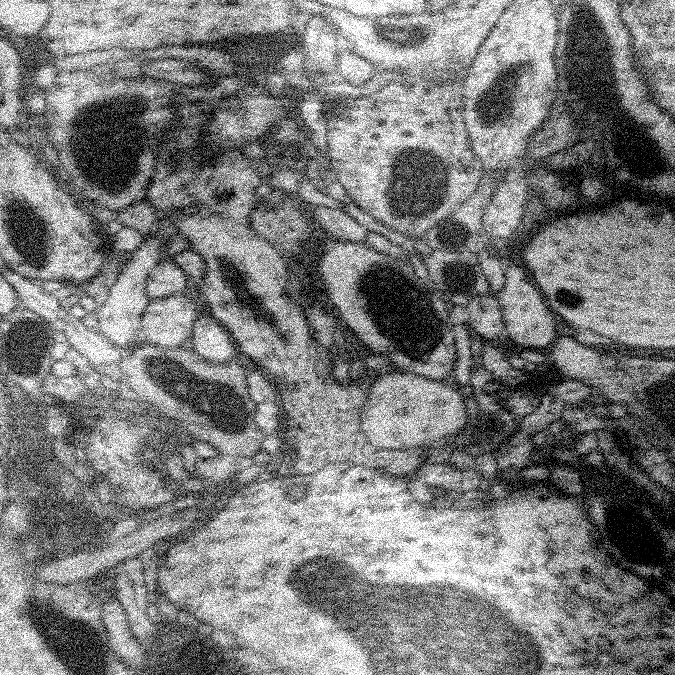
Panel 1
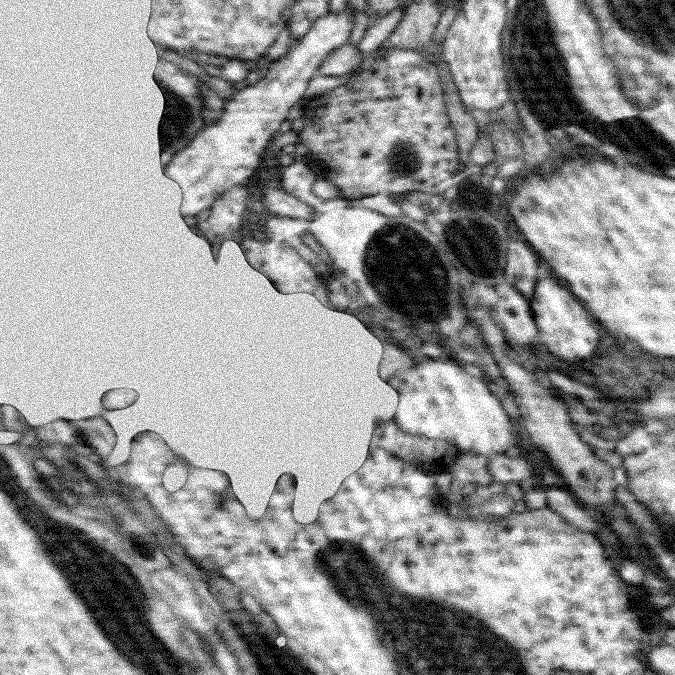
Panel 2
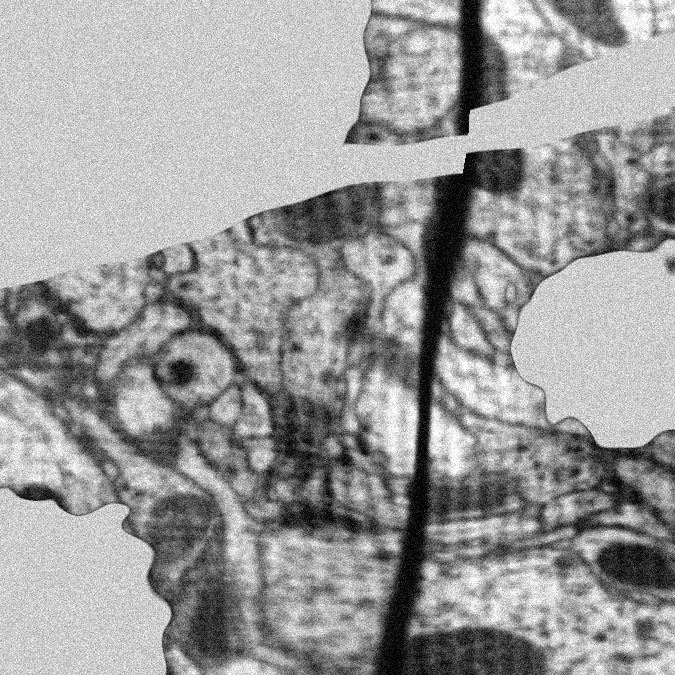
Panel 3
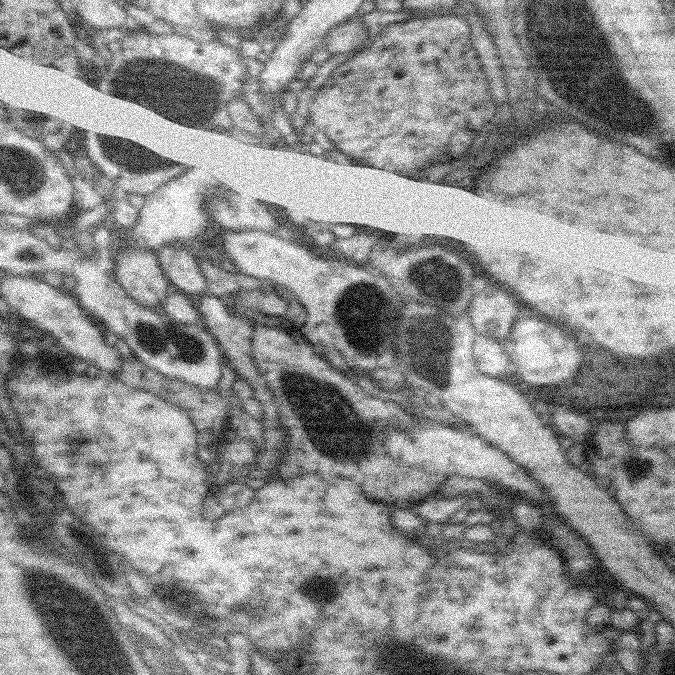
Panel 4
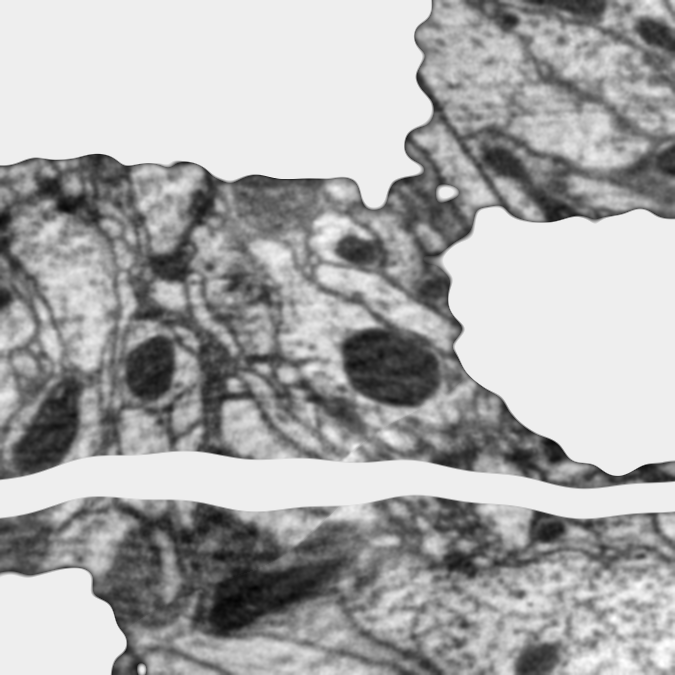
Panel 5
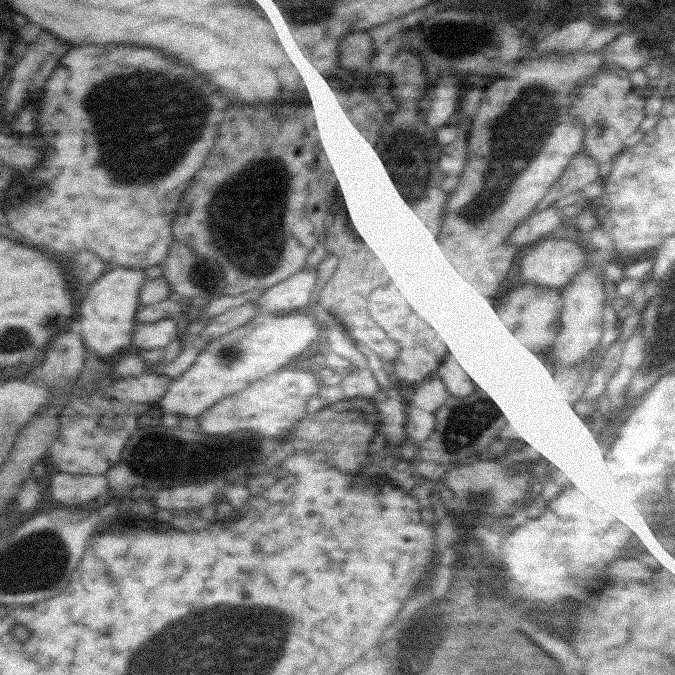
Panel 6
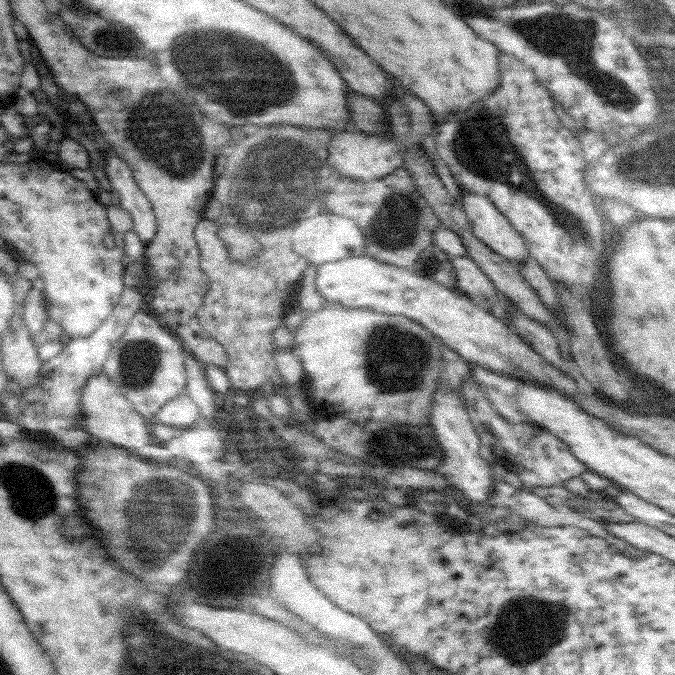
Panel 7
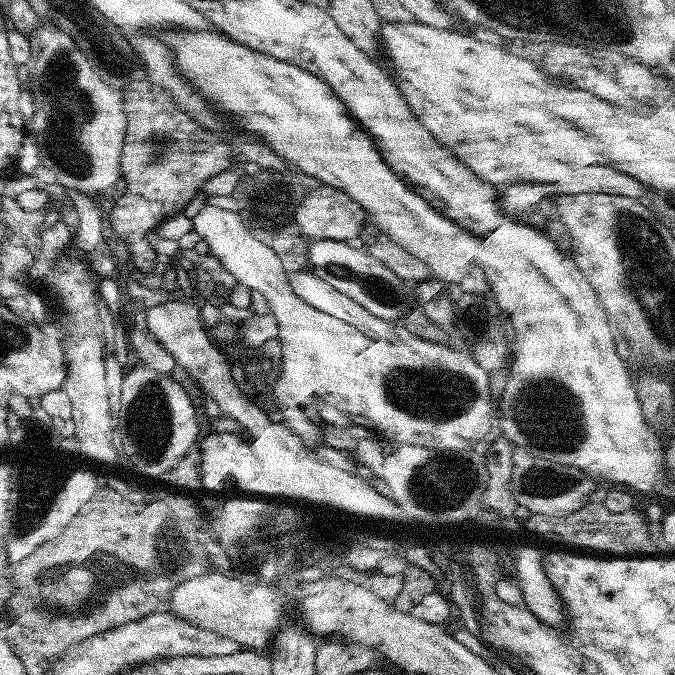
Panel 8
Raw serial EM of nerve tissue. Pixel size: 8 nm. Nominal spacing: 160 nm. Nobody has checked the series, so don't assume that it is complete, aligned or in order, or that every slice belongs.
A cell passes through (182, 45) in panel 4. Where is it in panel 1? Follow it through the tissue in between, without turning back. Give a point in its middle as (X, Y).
(109, 135)

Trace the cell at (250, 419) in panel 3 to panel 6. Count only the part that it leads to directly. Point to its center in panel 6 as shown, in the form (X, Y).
(432, 393)

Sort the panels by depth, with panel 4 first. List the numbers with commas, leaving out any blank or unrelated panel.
4, 2, 1, 6, 3, 7, 5, 8

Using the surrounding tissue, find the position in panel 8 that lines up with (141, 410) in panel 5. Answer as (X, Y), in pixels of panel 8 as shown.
(144, 456)

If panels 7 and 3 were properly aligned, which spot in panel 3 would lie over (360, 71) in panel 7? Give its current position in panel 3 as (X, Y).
(372, 38)

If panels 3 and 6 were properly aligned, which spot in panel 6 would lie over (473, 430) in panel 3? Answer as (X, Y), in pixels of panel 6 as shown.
(170, 395)

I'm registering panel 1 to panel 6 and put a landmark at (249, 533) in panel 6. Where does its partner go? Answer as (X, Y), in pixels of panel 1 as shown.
(403, 524)

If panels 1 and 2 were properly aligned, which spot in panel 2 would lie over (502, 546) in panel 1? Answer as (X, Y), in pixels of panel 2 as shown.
(507, 560)

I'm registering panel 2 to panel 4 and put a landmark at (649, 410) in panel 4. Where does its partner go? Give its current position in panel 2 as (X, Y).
(672, 399)

